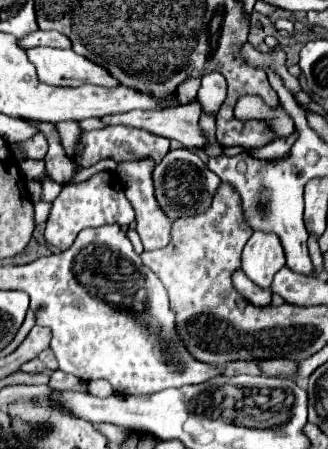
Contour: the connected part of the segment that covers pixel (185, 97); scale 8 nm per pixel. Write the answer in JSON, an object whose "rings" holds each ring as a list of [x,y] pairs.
{"rings":[[[190,78],[181,83],[178,87],[178,96],[182,105],[188,104],[195,100],[199,87],[195,83],[201,83],[200,78]]]}

